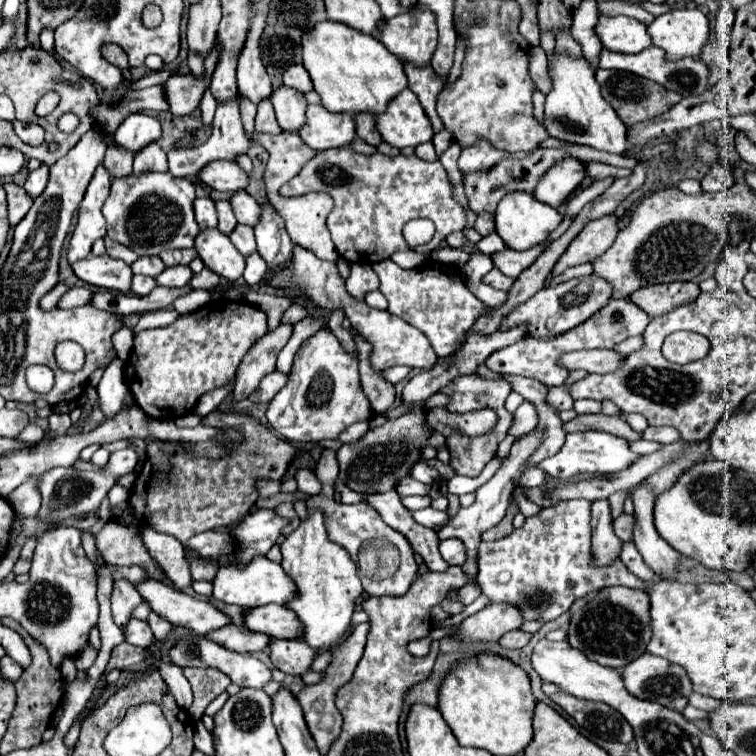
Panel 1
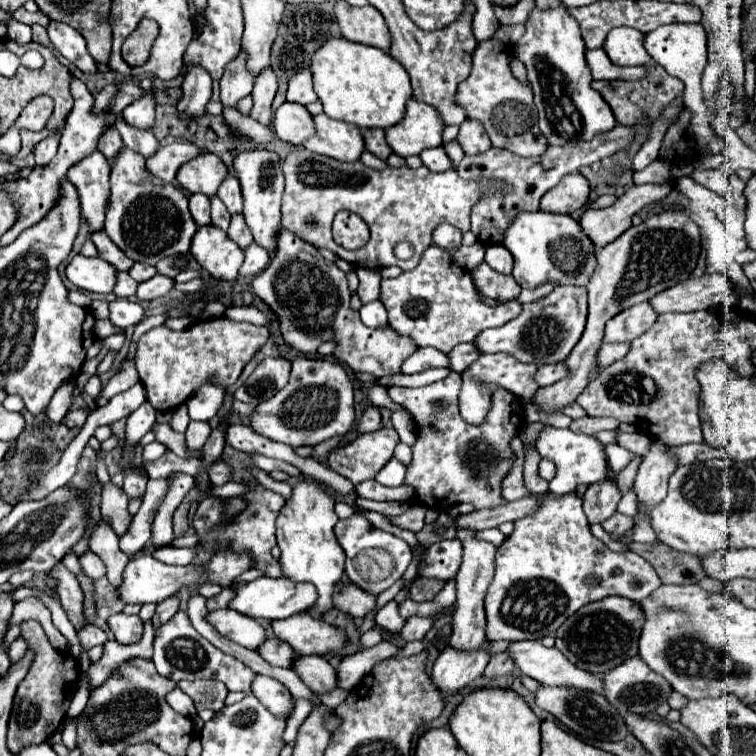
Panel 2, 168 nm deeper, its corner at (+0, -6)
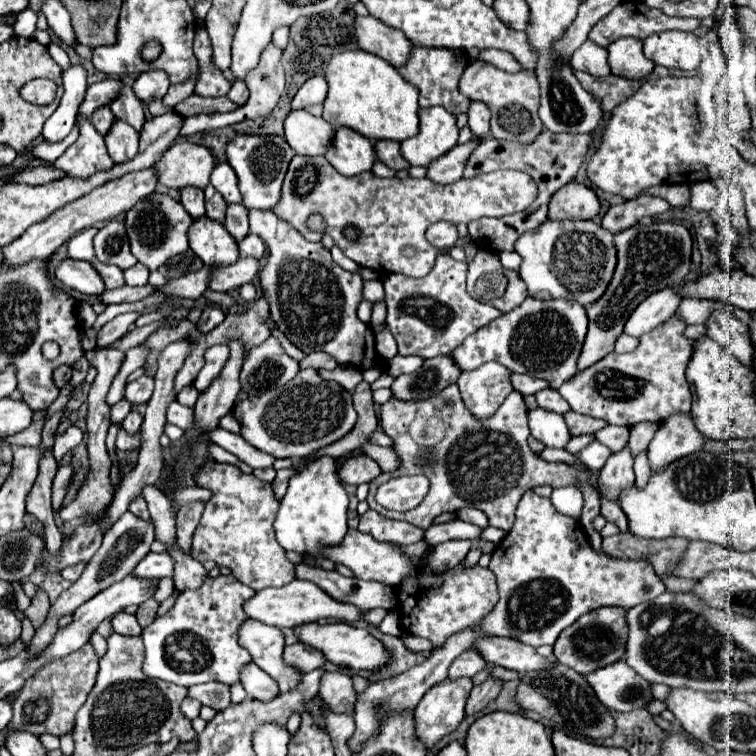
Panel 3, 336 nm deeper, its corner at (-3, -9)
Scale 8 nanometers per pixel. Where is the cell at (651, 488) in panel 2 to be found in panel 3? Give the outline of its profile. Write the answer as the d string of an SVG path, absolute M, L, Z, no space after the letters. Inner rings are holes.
M673 414L663 422L649 444L651 470L665 468L673 460L703 448L707 438L695 428L691 414Z

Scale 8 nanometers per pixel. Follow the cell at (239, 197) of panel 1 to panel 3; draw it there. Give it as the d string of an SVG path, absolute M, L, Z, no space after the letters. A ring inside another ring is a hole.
M227 162L215 164L215 168L211 172L211 184L221 192L221 196L225 198L227 204L241 202L239 188L237 188L237 176Z

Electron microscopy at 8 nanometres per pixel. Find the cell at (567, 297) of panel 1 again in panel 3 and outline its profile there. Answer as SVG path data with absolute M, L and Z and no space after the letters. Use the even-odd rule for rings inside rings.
M527 296L521 306L499 316L487 324L487 328L471 334L455 352L449 356L459 364L461 372L475 370L485 362L499 362L509 372L523 372L529 376L539 376L559 388L565 380L573 378L577 372L577 358L587 334L587 314L585 308L569 300L535 300Z

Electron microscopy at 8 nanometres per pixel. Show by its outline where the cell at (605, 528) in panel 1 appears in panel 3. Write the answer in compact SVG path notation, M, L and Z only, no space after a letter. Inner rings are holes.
M625 446L619 452L613 452L607 460L607 464L601 468L599 488L601 496L609 500L619 500L619 494L623 488L631 486L635 482L633 474L633 454L629 446Z

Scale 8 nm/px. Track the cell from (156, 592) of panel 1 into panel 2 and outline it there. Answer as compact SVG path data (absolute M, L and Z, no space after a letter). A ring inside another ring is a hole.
M216 609L206 613L206 617L220 635L248 649L258 649L266 639L266 631L252 617L244 617L232 609Z

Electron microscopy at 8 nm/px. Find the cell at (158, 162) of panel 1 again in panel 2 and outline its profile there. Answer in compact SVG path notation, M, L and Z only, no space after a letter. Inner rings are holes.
M118 115L120 119L116 121L116 129L120 131L124 145L128 149L132 149L134 153L140 153L144 159L152 157L152 153L156 153L156 149L160 147L158 139L152 135L152 131L142 131L142 129L132 129L124 123L122 115Z

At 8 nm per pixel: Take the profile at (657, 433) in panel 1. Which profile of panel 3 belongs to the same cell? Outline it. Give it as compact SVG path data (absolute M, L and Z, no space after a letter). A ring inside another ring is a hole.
M605 426L603 430L595 432L595 438L605 444L611 452L619 452L621 448L627 446L629 438L629 428L627 426Z

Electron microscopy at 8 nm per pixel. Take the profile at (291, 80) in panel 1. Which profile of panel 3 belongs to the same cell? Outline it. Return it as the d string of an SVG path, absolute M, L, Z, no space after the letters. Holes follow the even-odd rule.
M313 76L295 94L291 108L305 108L311 104L323 104L327 96L327 80L323 76Z

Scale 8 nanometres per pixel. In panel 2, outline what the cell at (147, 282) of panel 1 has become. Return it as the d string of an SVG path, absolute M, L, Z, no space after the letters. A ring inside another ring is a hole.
M118 273L118 281L116 281L116 287L114 287L114 295L116 297L134 297L136 285L138 283L128 273Z

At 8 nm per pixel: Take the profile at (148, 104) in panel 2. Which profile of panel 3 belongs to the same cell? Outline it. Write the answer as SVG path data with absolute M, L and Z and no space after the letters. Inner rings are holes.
M151 70L151 72L143 72L135 84L133 84L133 90L137 94L137 98L143 102L143 104L149 104L151 100L159 100L167 94L169 90L169 80L167 80L167 74L163 70Z

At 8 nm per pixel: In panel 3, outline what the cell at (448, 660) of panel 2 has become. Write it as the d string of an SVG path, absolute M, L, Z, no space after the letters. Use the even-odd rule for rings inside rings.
M461 678L461 680L443 680L443 684L437 684L435 688L431 688L431 692L427 692L427 696L423 696L423 700L417 704L417 708L413 710L413 720L415 720L415 736L419 742L423 742L425 750L431 750L443 736L451 734L457 730L457 726L461 724L463 716L465 716L465 700L471 692L473 684L469 678Z

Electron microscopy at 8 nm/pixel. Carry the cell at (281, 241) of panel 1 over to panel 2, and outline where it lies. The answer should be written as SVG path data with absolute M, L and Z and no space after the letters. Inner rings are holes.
M246 151L234 159L234 169L238 173L242 195L244 195L244 217L250 227L254 241L266 251L276 251L276 233L282 229L280 225L280 199L284 191L284 175L280 169L280 159L274 151Z

